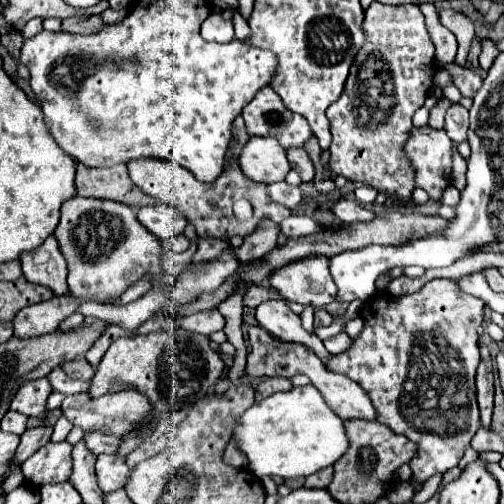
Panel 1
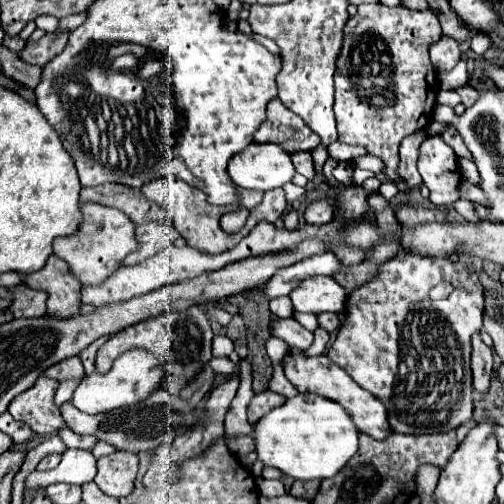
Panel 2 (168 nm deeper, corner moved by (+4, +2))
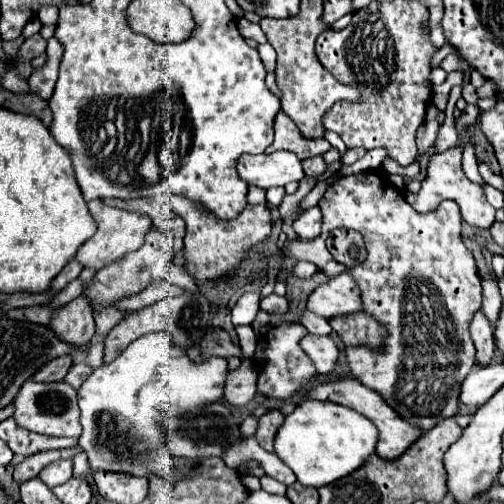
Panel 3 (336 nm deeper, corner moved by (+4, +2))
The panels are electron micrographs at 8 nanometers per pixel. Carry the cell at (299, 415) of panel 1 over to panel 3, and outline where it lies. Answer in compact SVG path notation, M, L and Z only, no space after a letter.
M307 399L277 429L275 453L295 473L301 485L323 487L361 467L375 453L375 443L377 429L367 417L337 403Z

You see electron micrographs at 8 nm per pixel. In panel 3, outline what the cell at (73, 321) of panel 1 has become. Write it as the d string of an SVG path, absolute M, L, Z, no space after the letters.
M109 306L93 313L96 334L105 337L108 332L123 318L123 313L113 306Z

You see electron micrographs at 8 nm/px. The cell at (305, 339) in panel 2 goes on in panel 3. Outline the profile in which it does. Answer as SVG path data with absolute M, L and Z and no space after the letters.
M305 335L301 339L301 349L309 355L309 359L315 363L317 373L325 375L333 371L333 365L337 363L337 347L331 337L317 337L317 335Z

